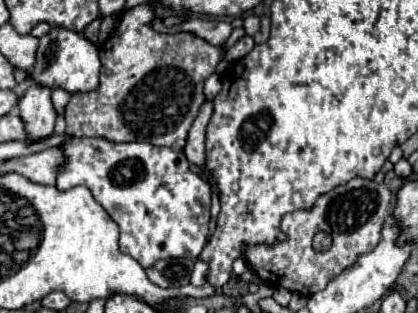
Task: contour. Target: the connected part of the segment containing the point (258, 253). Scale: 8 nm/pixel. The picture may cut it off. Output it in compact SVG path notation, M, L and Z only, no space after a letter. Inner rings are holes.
M352 178L350 182L336 186L334 190L322 194L310 210L294 210L290 214L284 214L280 230L286 234L286 238L278 240L270 246L266 246L266 244L242 246L244 260L262 280L270 282L272 286L282 286L282 288L302 294L302 296L316 294L316 292L324 290L330 280L334 280L338 274L342 274L342 270L346 270L346 266L352 266L358 260L358 256L374 250L374 246L382 238L382 234L380 234L382 222L384 222L386 214L390 212L390 202L392 202L392 192L386 184L376 184L374 180L366 180L366 178ZM316 232L328 232L332 236L332 246L326 252L316 252L312 248L312 238Z

